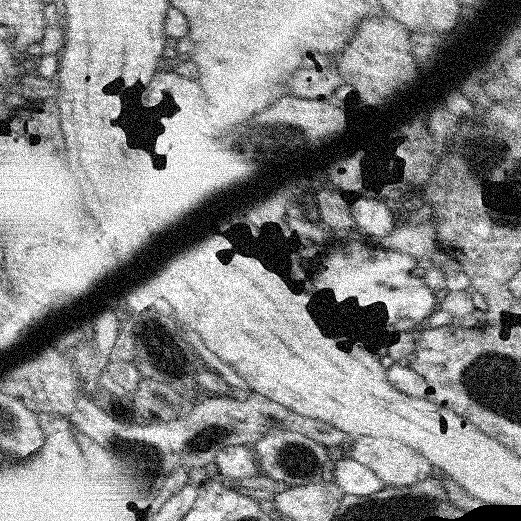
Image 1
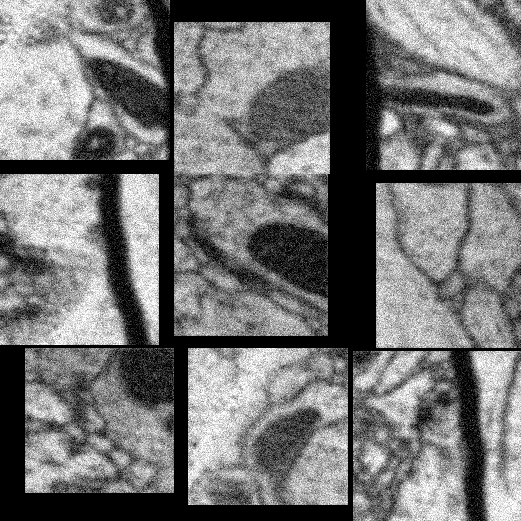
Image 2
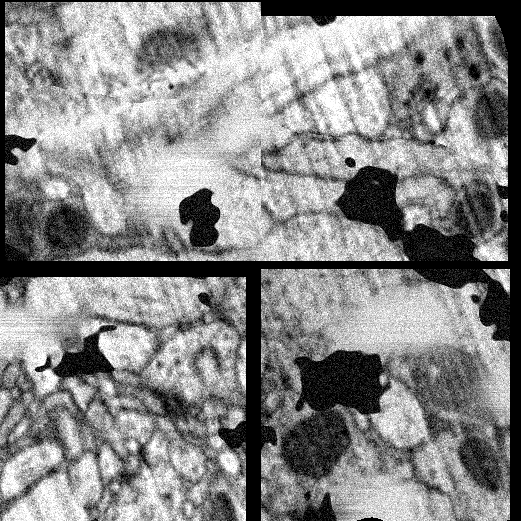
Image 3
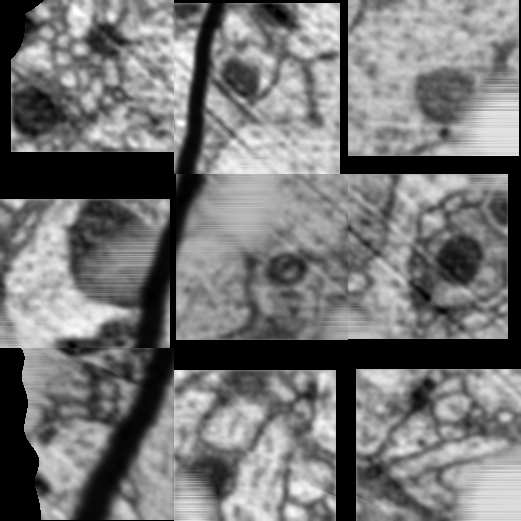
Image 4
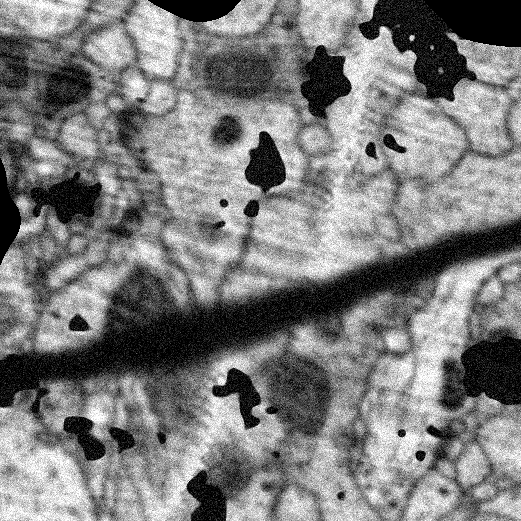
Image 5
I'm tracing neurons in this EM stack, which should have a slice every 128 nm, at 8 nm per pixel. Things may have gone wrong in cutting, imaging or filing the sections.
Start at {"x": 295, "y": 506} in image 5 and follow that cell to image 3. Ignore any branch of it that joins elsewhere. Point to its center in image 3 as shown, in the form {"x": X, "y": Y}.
{"x": 125, "y": 347}

